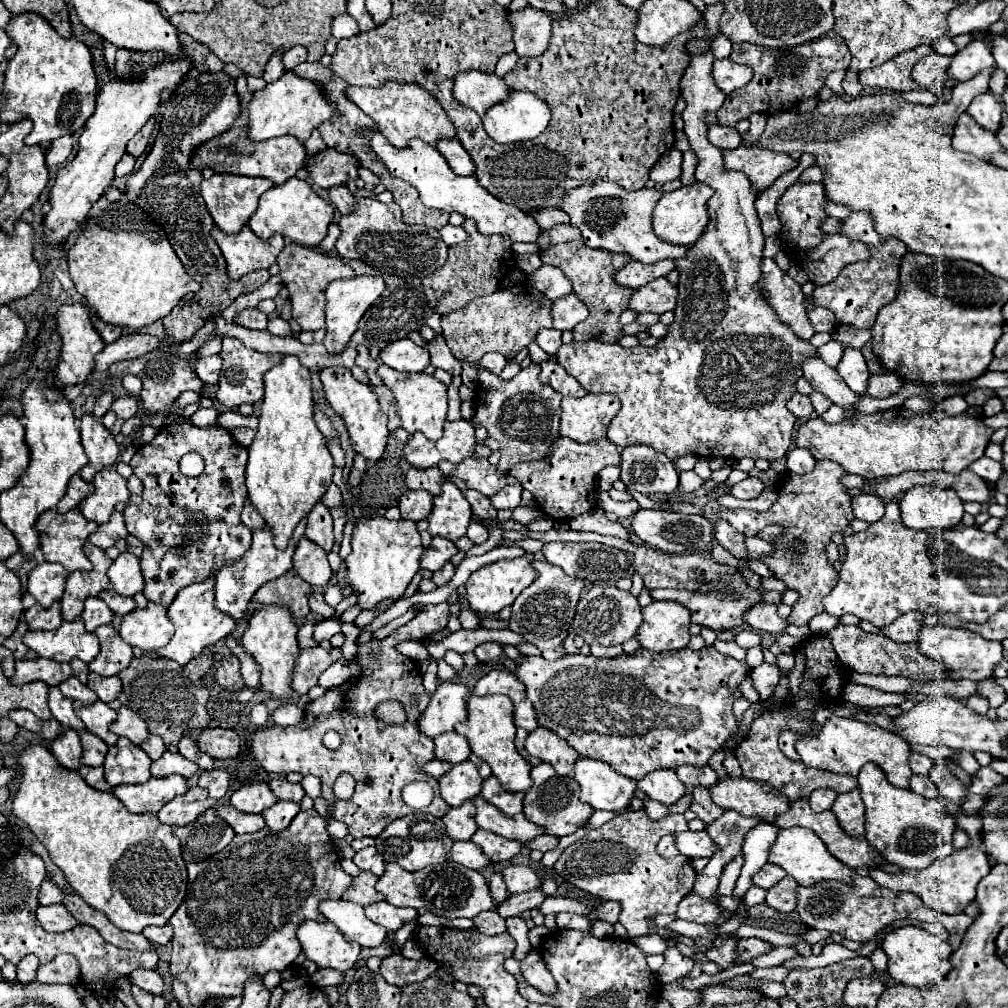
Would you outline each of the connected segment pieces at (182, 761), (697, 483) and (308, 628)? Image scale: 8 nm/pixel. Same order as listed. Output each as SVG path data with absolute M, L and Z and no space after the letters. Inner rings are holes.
M164 752L158 760L152 762L150 766L152 776L170 776L170 774L180 774L184 778L190 778L198 772L198 766L190 760L186 760L182 754L172 754L172 752Z
M692 470L680 472L680 490L684 490L684 492L694 492L694 490L698 490L702 484L704 484L704 480L698 478Z
M306 622L298 630L298 646L300 648L314 648L314 646L318 646L318 642L314 642L314 638L312 638L312 630L314 630L314 622Z

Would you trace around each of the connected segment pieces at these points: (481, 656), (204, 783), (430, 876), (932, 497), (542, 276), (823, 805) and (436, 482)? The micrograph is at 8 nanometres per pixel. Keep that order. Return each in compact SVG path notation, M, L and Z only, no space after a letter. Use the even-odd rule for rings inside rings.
M484 642L474 650L474 654L480 662L492 662L502 654L502 646L496 642Z
M206 770L200 778L198 778L198 786L208 790L208 796L214 800L224 798L224 794L228 792L228 772L226 770Z
M444 862L428 866L420 872L406 872L396 864L386 864L384 876L378 880L376 890L386 902L394 906L410 906L416 910L428 910L442 918L474 918L484 910L494 908L494 900L488 892L486 880L480 872L464 868L456 862Z
M916 486L900 500L904 526L912 530L954 528L964 516L964 504L954 490L938 490L932 486Z
M540 266L536 272L530 274L530 284L548 300L564 298L573 292L571 282L556 266Z
M820 788L820 790L814 790L808 798L810 802L810 808L814 812L824 812L824 810L830 810L832 808L832 802L836 800L838 794L832 794L832 790L826 790L826 788Z
M434 466L434 468L410 468L406 474L406 486L410 490L426 490L432 496L438 496L442 492L442 484L444 484L444 474Z

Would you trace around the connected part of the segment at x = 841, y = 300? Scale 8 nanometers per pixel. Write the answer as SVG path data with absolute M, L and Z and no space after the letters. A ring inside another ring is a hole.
M852 212L848 218L844 218L840 224L840 234L856 242L864 242L870 248L870 258L864 262L844 266L844 270L834 282L826 286L818 286L812 292L812 300L816 306L832 310L840 324L852 324L856 328L870 330L874 326L878 310L896 298L900 260L908 250L900 240L880 238L880 234L876 234L874 230L874 222L872 216L868 216L868 212Z

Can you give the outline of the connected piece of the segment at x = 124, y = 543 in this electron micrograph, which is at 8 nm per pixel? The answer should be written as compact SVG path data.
M126 536L126 538L122 538L120 542L116 542L116 548L118 548L120 552L132 552L132 554L140 556L144 546L142 546L142 542L140 542L138 538L134 538L134 536Z

